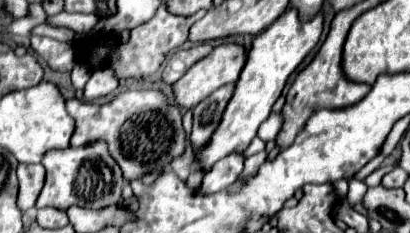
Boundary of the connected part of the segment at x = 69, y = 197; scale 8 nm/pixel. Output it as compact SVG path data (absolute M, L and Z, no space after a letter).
M94 143L86 147L68 147L64 151L50 151L42 159L46 167L46 183L36 201L36 207L56 207L66 211L70 205L86 207L86 209L102 209L116 205L122 195L124 179L116 161L108 155L104 143Z

